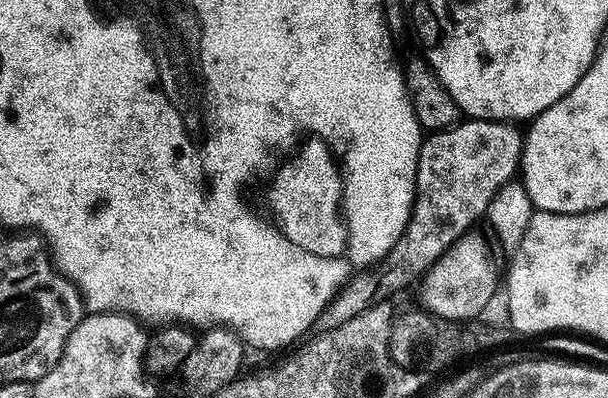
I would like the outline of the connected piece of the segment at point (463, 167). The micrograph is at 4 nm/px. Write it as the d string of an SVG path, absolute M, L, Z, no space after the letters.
M485 118L462 120L450 130L430 133L421 143L417 196L401 239L389 247L380 262L350 277L341 286L317 317L316 329L321 332L335 330L377 303L389 302L392 294L407 289L413 281L414 285L441 259L443 252L451 248L451 244L476 227L473 225L477 218L490 213L494 198L518 173L522 145L523 134L516 125L488 122Z

